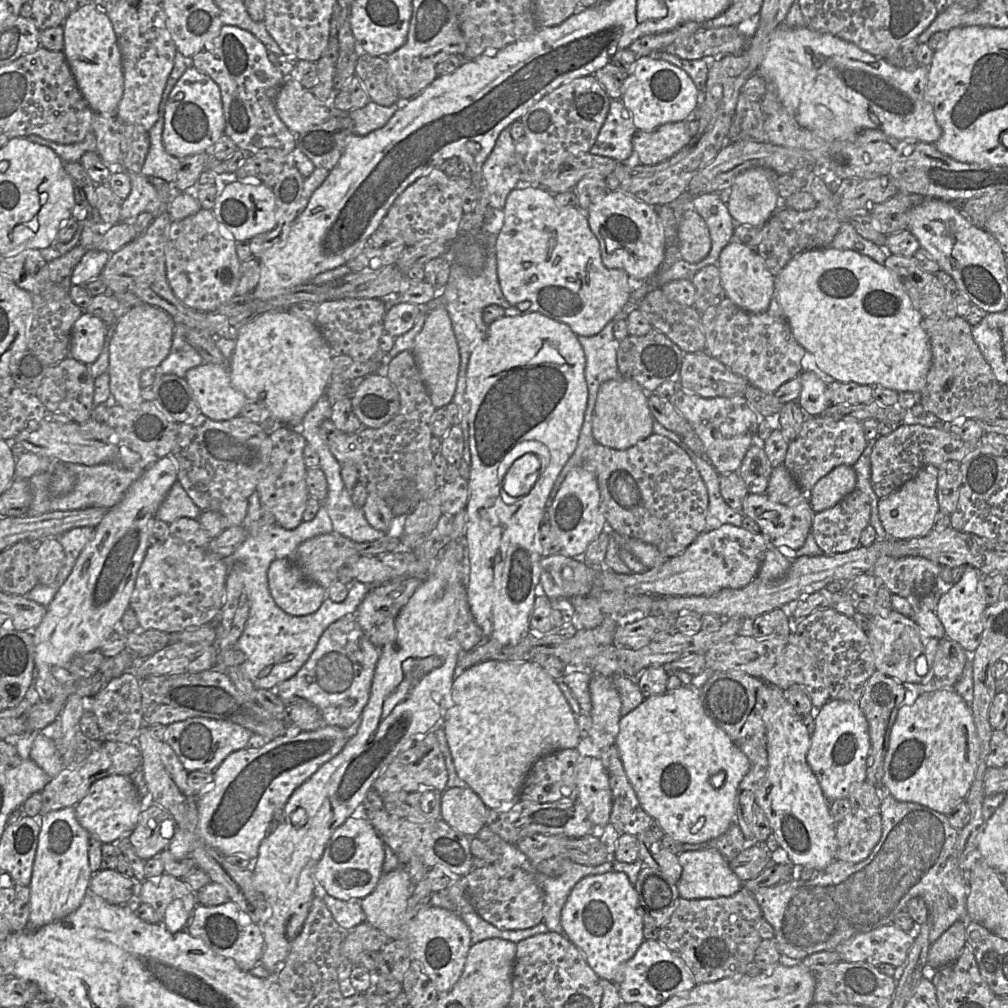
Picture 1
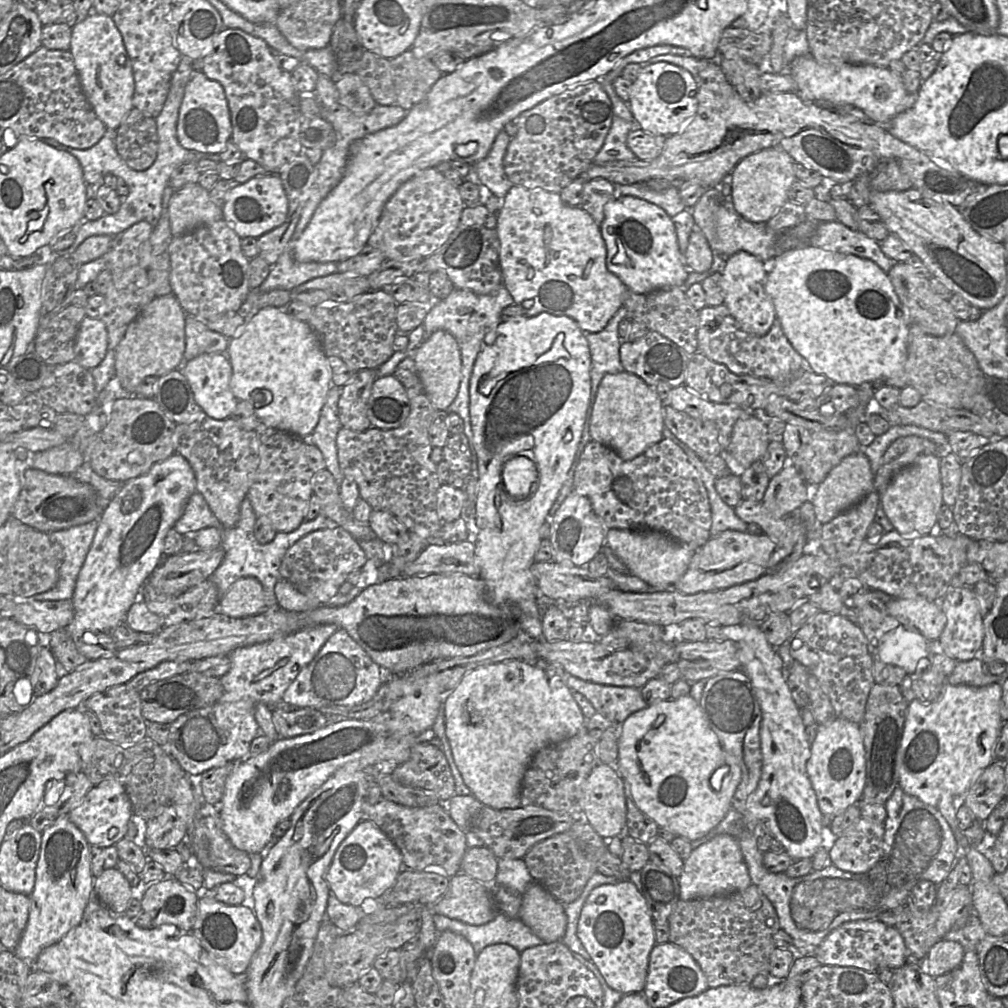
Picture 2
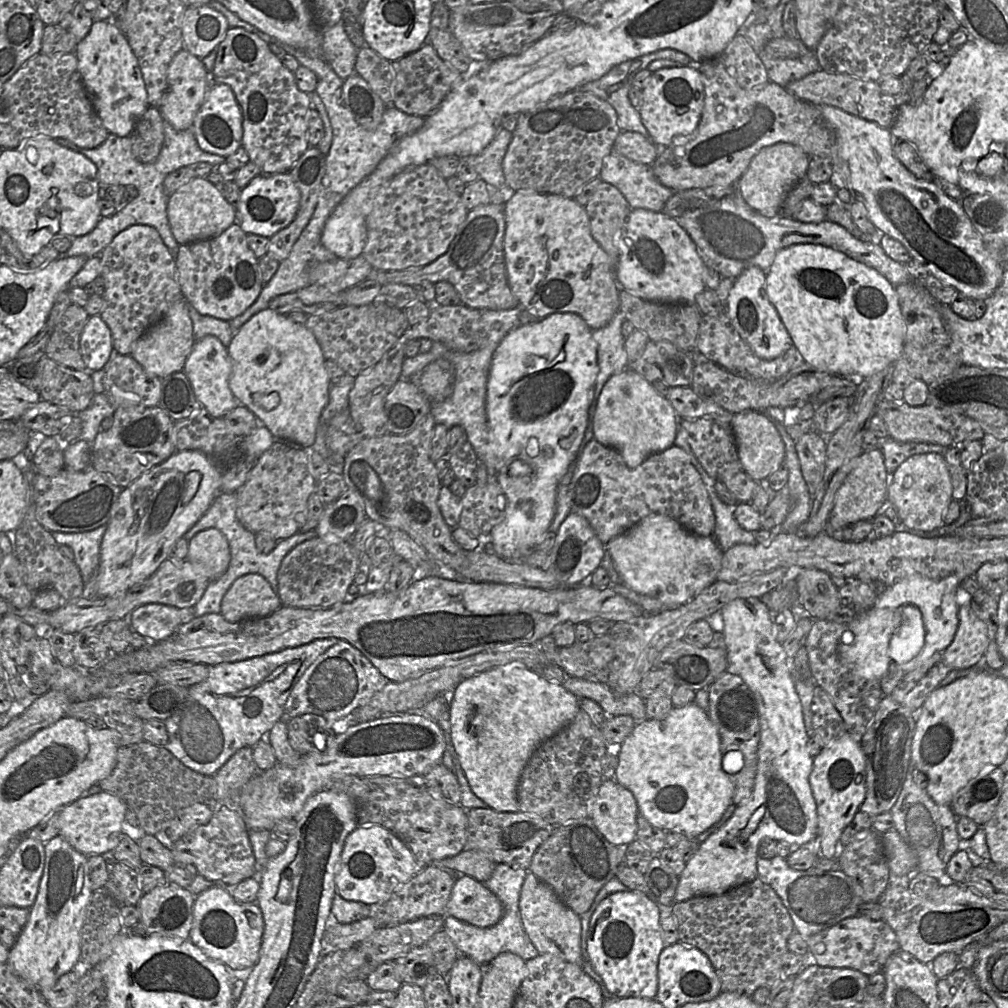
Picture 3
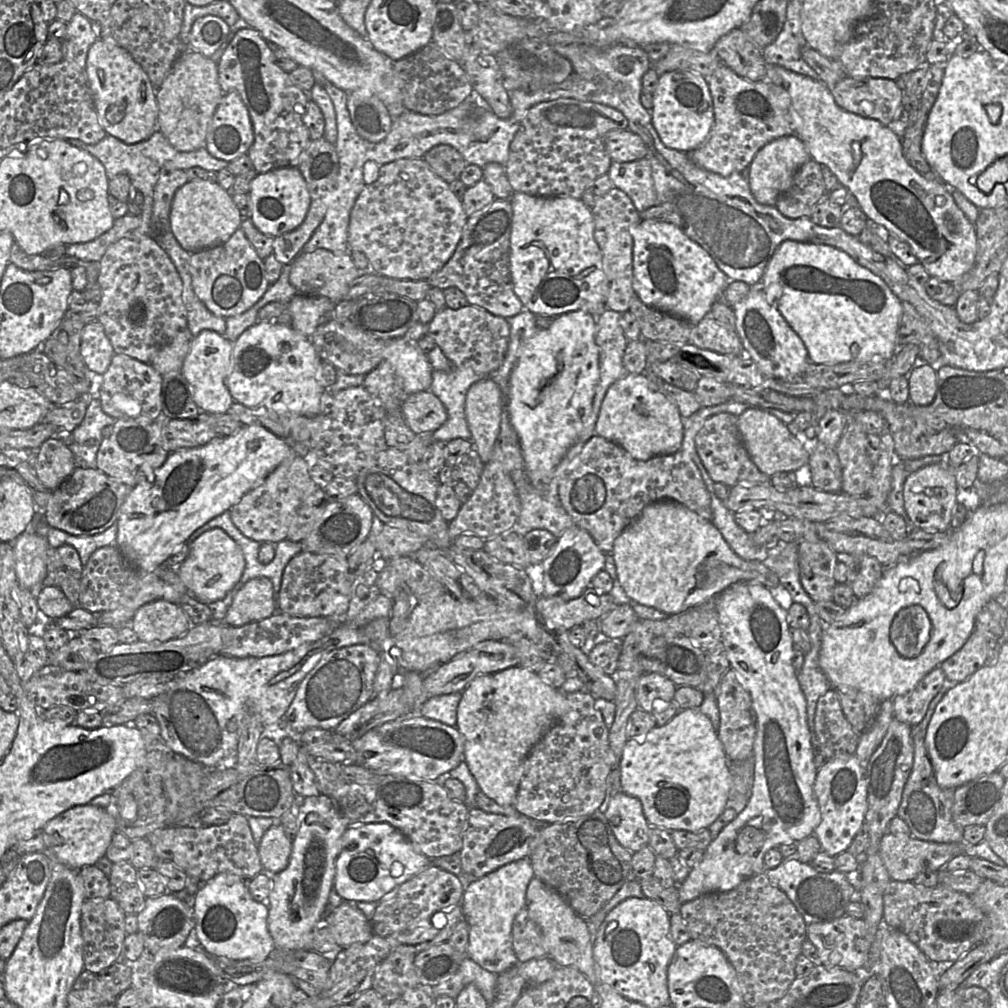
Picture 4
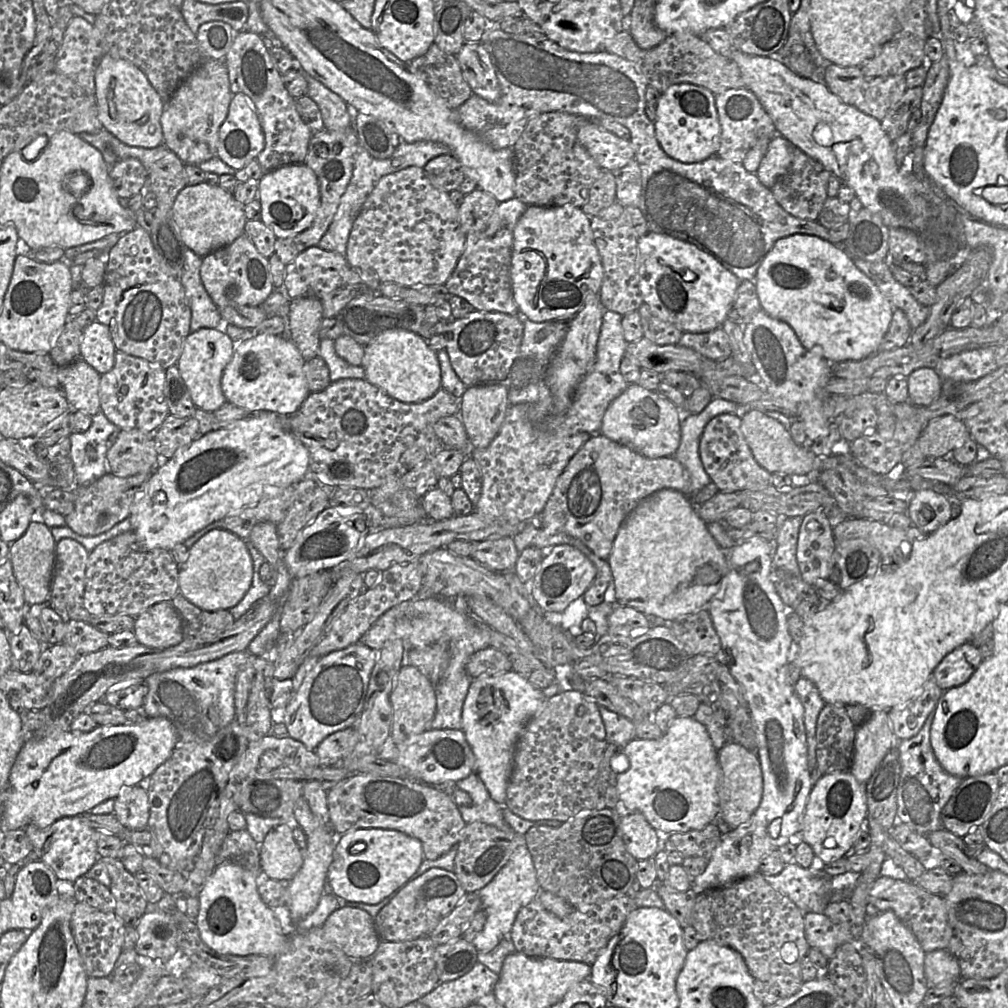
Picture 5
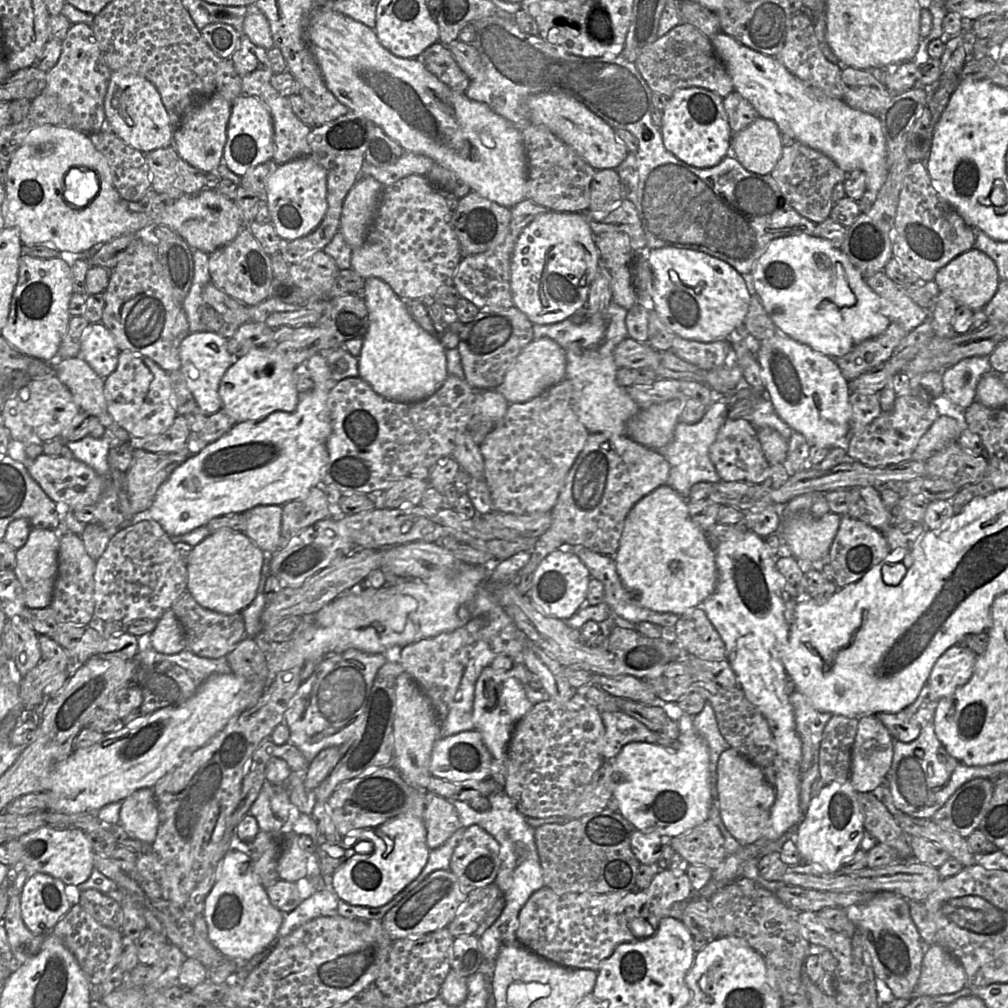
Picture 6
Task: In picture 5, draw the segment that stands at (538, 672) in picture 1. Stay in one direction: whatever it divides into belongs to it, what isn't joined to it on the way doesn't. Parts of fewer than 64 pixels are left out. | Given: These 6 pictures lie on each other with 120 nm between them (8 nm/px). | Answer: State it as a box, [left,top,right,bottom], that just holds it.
[462,670,545,805]

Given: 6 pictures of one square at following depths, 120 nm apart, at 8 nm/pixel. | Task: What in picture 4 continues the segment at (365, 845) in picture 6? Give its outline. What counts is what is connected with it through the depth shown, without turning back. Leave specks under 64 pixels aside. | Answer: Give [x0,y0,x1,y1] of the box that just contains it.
[334,823,432,902]

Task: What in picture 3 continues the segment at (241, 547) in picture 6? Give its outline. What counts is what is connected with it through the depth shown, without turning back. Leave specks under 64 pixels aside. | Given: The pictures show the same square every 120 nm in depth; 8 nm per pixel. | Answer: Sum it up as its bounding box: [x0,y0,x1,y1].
[187,529,231,580]

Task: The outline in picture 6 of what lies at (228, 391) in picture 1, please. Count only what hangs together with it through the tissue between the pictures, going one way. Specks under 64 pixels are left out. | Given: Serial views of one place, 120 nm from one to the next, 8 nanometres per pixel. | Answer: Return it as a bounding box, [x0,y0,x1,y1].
[180,331,234,415]

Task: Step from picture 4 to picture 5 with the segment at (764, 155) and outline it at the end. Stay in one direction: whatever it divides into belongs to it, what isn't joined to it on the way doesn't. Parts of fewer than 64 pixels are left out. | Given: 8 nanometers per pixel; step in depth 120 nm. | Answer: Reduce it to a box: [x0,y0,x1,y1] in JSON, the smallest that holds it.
[756,135,797,189]

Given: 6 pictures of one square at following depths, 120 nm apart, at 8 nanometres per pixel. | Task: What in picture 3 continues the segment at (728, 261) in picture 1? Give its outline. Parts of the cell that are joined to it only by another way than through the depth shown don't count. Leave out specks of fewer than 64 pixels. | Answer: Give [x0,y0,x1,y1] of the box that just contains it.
[726,266,793,360]

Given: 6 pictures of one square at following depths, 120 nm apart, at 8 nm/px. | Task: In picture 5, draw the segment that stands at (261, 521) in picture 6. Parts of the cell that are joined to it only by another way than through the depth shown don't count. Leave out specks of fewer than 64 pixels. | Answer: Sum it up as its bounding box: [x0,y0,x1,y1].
[246,521,282,570]

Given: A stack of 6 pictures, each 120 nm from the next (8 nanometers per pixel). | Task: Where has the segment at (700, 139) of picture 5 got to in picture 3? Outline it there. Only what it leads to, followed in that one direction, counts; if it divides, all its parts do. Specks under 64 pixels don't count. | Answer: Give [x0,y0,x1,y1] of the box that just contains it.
[638,65,704,147]

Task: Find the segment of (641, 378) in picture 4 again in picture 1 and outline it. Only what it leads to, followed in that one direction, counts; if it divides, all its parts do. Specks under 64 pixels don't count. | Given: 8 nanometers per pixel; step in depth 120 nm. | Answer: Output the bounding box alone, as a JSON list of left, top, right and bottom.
[592,379,653,450]

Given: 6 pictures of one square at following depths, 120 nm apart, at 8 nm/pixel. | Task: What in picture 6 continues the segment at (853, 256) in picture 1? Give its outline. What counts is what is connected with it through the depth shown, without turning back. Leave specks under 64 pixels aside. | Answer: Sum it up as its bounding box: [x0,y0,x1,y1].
[751,234,891,359]

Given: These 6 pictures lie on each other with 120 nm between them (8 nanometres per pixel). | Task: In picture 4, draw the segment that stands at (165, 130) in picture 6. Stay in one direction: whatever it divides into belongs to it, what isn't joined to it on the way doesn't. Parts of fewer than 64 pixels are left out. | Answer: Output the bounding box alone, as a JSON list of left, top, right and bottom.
[85,37,158,144]

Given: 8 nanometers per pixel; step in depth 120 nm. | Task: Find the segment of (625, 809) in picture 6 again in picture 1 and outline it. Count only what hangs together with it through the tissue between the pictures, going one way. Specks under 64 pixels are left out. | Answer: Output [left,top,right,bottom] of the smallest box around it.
[615,685,750,843]

